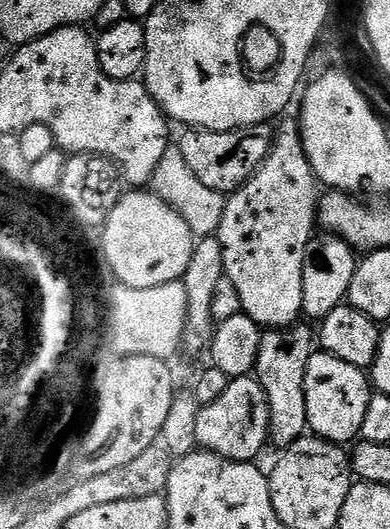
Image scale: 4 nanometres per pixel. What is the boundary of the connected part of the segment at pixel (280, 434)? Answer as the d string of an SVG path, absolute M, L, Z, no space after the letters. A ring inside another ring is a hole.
M301 327L269 330L261 337L255 376L260 380L269 403L269 435L274 445L276 443L281 444L280 446L294 444L296 440L306 435L309 426L305 379L307 362L315 351L315 332L314 329L312 332L309 328Z

